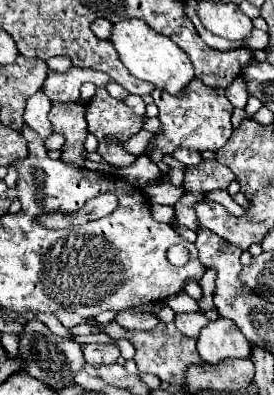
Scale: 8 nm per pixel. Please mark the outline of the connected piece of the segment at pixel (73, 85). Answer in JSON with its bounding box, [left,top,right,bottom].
[42,66,110,102]

